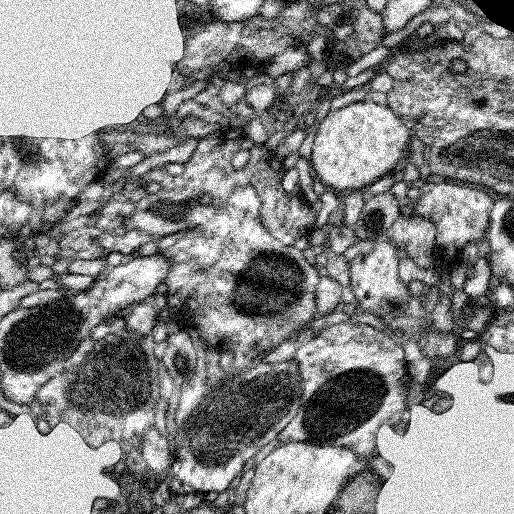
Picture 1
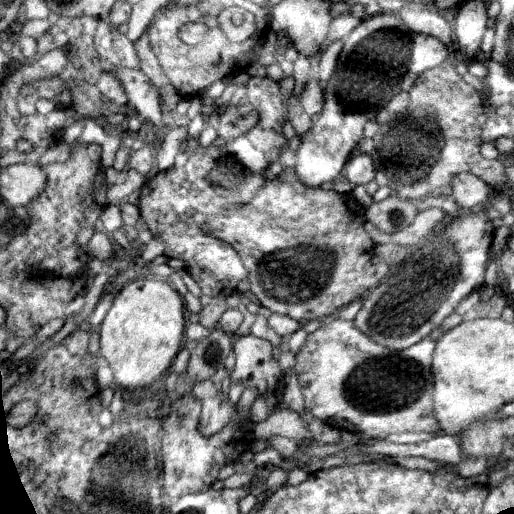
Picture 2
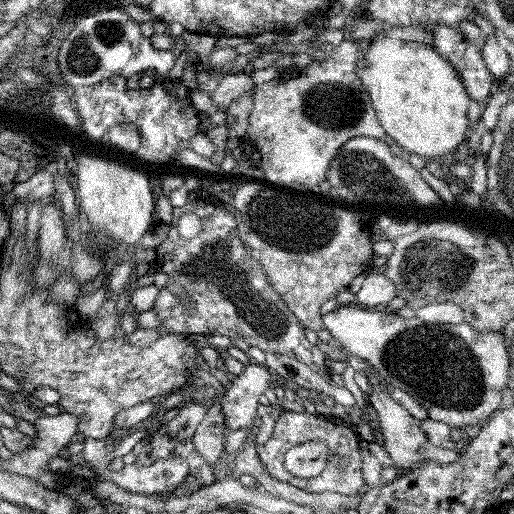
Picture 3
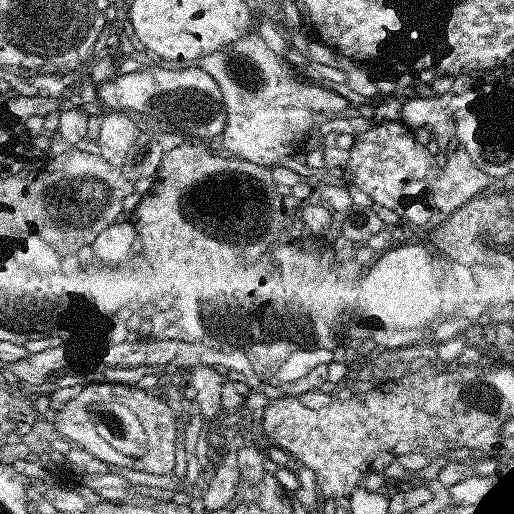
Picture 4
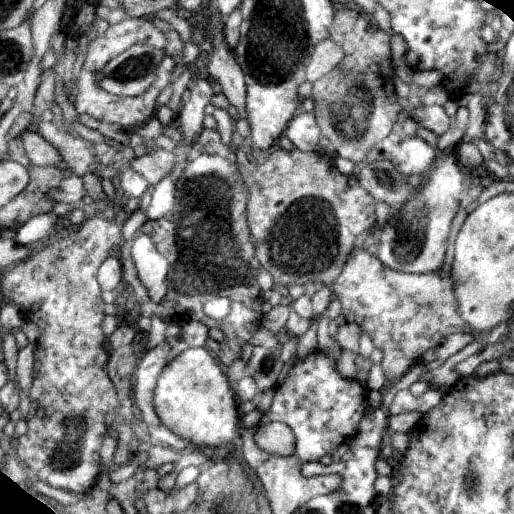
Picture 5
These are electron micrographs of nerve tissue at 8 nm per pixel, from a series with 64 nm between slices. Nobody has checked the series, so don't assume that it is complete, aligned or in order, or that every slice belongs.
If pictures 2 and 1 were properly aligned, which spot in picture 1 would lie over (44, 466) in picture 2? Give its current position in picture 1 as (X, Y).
(497, 97)

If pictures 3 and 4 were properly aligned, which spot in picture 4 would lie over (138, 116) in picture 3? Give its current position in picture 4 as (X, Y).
(413, 169)

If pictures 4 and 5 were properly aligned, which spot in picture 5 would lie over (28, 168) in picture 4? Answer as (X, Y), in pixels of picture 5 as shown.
(393, 63)

